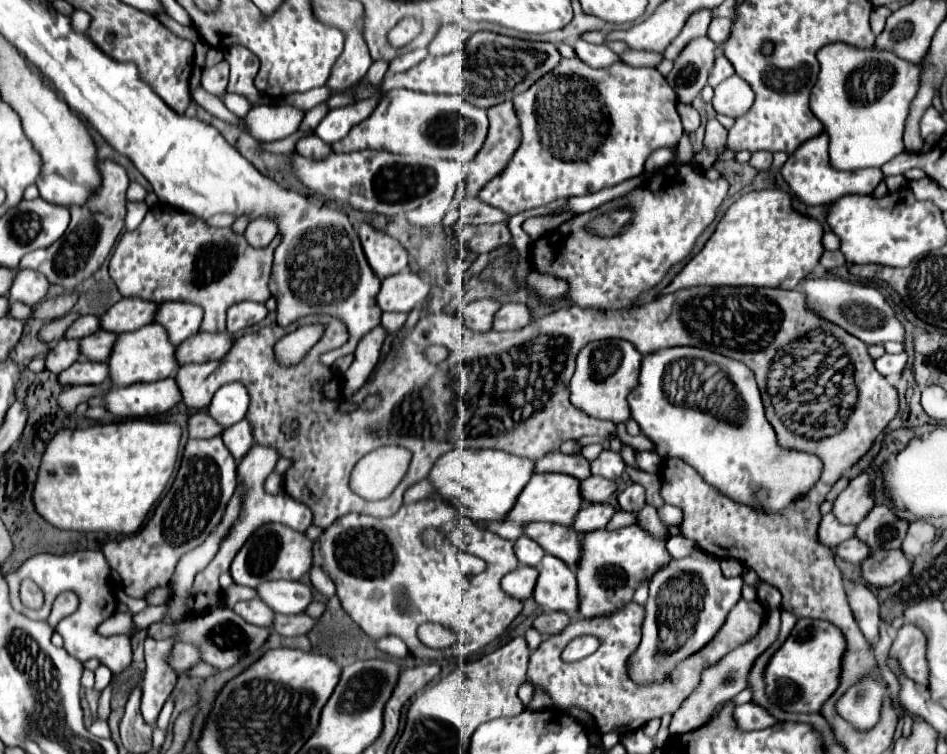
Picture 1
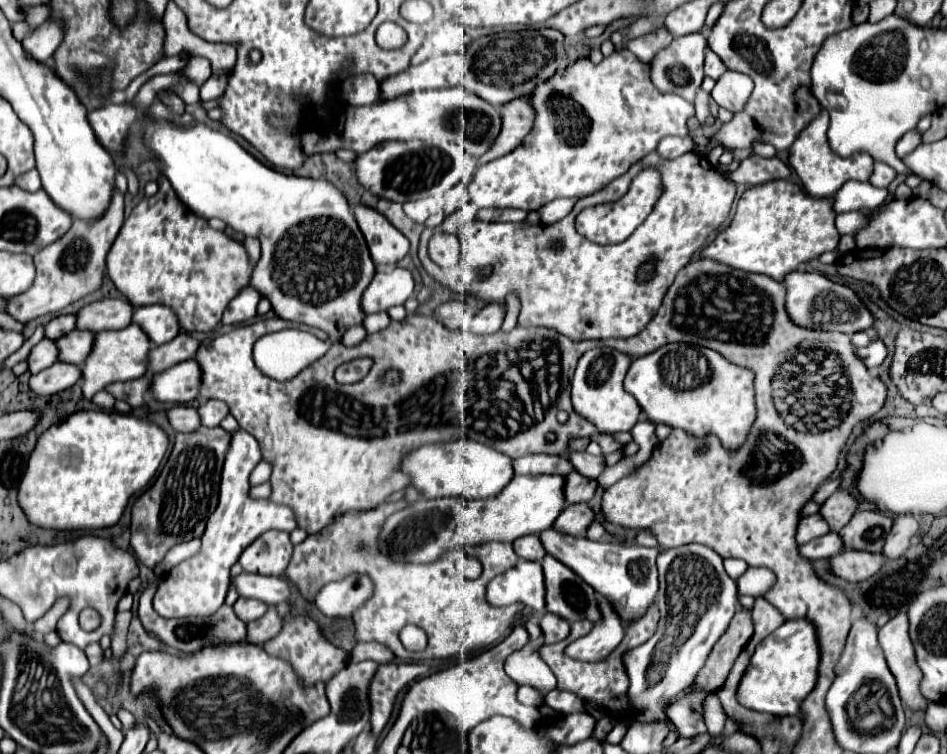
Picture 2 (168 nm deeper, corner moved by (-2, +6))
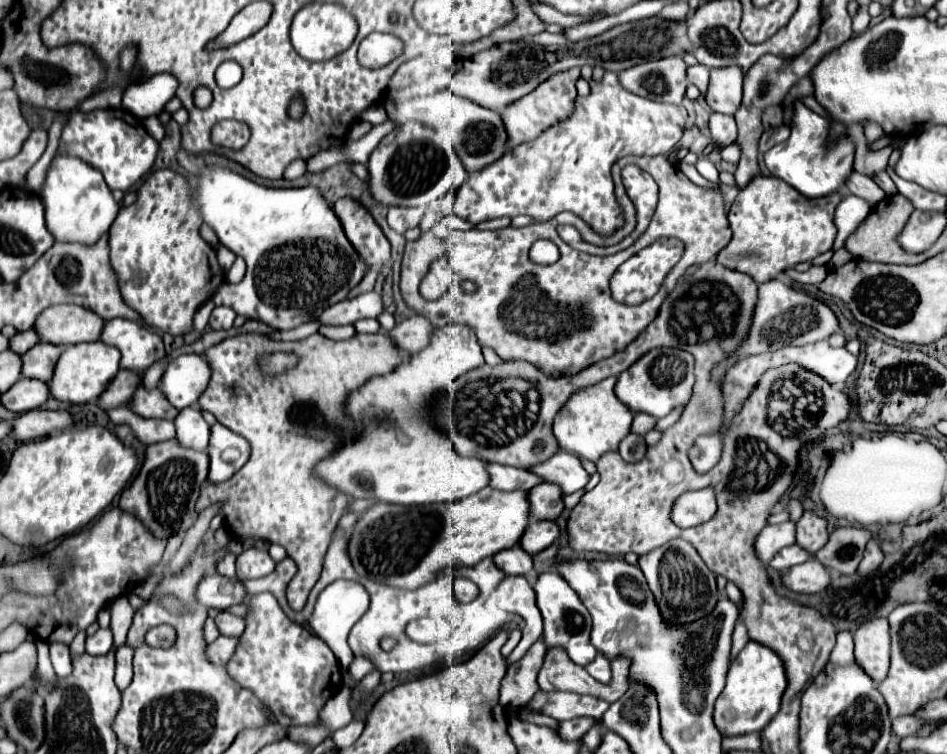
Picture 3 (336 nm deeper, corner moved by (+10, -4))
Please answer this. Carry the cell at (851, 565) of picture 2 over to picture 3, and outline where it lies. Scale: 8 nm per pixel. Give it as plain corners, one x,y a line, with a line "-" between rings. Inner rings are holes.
811,558
805,564
789,568
783,574
783,582
793,592
815,594
815,592
821,592
823,588
827,588
827,584
831,584
831,570
827,570
823,564
819,564
815,558

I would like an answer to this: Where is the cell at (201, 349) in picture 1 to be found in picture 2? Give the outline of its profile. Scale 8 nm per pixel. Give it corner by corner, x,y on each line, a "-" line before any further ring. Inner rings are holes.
179,334
163,346
155,346
147,356
147,374
159,374
183,360
195,358
199,342
189,334

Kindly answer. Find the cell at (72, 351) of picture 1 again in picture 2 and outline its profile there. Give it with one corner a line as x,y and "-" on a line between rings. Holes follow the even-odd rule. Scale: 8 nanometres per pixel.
43,338
35,348
31,348
27,364
29,364
29,372
37,374
41,370
45,370
47,366
57,362
57,350
55,350
55,342

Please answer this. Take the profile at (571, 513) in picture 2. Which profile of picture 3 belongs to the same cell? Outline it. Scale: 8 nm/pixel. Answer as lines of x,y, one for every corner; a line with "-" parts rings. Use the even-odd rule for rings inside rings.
541,520
541,522
531,522
527,532
523,534
523,540
519,542
519,546
529,552
531,556
535,556
537,552
545,550
547,546
551,546
557,538
559,538
561,530
559,524
553,520

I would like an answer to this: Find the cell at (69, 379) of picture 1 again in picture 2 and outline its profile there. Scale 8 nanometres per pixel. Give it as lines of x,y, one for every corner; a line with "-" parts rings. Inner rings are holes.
55,362
43,372
31,376
29,388
37,396
51,396
71,388
79,378
81,378
81,368
65,364
65,362

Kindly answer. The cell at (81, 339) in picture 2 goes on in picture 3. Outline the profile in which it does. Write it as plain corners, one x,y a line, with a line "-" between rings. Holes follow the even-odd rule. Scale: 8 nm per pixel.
47,342
37,344
35,348
31,348
31,352
25,352
21,356
23,358
23,376
49,382
61,352
63,352
63,346
55,346
55,344
47,344

